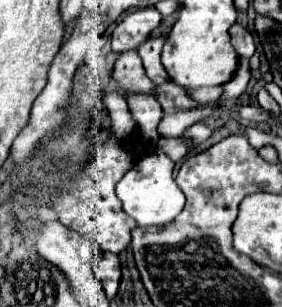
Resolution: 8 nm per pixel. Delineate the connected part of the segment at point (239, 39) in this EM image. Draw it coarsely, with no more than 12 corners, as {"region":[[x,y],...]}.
{"region":[[239,23],[231,27],[231,43],[241,57],[255,53],[253,35]]}

